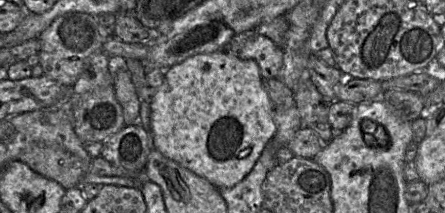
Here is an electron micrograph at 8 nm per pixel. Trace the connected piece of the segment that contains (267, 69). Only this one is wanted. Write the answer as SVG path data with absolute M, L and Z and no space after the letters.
M255 30L233 36L224 50L243 60L255 60L264 79L277 78L283 65L282 47Z

